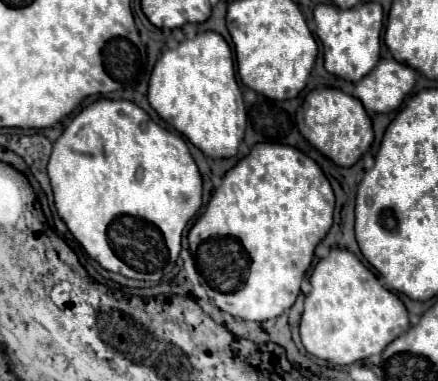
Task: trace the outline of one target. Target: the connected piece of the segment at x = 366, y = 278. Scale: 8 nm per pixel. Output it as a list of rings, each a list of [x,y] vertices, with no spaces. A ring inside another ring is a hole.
[[[331,249],[331,253],[315,265],[309,281],[311,293],[305,297],[305,311],[299,323],[299,335],[307,353],[319,359],[331,361],[335,365],[351,365],[371,355],[381,355],[395,337],[403,335],[411,327],[407,309],[401,299],[393,291],[387,291],[377,281],[377,277],[347,249]]]

